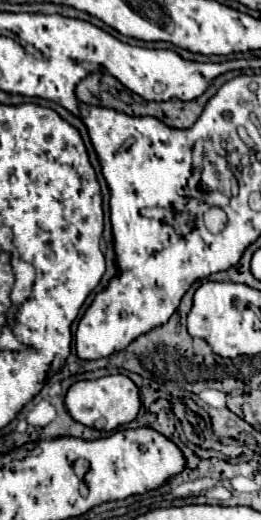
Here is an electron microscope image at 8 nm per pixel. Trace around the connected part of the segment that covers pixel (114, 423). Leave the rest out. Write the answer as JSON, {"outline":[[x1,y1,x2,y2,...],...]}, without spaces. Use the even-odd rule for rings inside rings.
{"outline":[[107,375,107,377,99,377,91,381,77,381,69,387,65,395,65,409,69,411,69,415,77,423,99,429,99,431,113,431,119,425,133,421,137,417,139,407,141,407,139,389,125,375]]}

